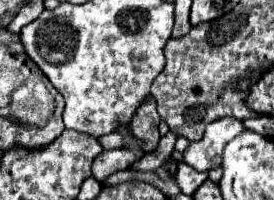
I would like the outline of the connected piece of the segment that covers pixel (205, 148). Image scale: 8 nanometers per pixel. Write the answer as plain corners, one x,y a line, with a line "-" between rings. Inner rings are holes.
233,117
209,123
209,127
205,127
205,135
197,143
189,143
189,147
183,151
183,161
195,167
197,171
209,171
221,165
223,147
243,129
243,123

